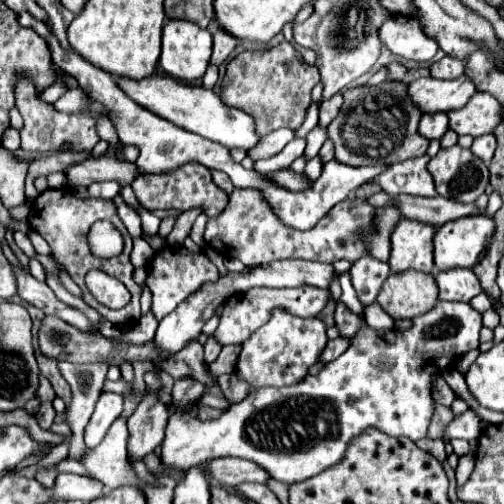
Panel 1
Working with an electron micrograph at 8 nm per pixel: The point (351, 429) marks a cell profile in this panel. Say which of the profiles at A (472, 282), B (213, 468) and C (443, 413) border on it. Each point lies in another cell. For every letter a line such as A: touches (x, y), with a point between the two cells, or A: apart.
A: touches (453, 301)
B: touches (241, 458)
C: touches (430, 419)

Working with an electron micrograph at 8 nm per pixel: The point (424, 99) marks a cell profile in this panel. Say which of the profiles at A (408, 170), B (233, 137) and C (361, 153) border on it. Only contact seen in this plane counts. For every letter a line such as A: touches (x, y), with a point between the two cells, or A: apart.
A: apart
B: apart
C: touches (414, 100)

